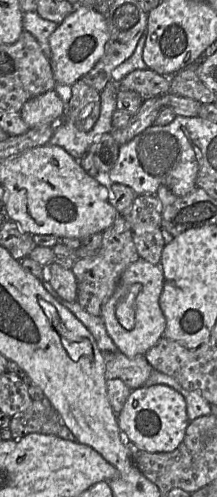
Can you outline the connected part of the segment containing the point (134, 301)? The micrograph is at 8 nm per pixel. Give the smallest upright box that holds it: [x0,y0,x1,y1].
[101,259,166,357]

